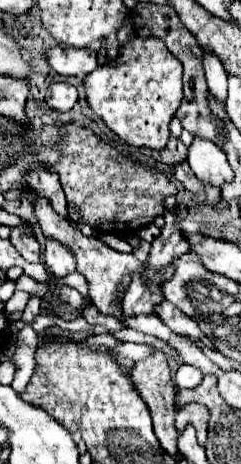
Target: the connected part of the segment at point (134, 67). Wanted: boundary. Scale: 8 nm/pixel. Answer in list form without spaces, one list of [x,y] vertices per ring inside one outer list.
[[[134,36],[118,58],[106,60],[106,68],[96,68],[86,76],[84,88],[90,108],[124,142],[160,150],[170,136],[170,118],[182,102],[182,64],[160,38]]]

